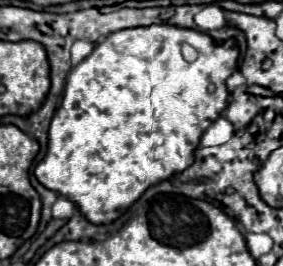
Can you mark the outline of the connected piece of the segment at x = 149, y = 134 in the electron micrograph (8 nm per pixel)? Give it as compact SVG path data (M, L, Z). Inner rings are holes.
M153 24L153 26L135 26L135 28L125 28L125 30L117 30L113 34L109 34L103 42L99 42L93 52L79 62L77 66L71 68L69 76L67 76L67 84L65 84L65 92L63 92L63 100L61 106L57 108L53 120L51 120L51 128L49 128L49 146L47 146L47 154L45 158L35 166L35 178L49 190L69 198L73 204L77 204L77 208L81 210L81 214L93 222L93 224L109 224L115 218L119 218L135 200L139 200L139 196L153 184L159 184L167 178L171 178L177 172L183 172L187 166L193 164L193 150L199 146L199 138L201 134L221 116L221 112L227 108L227 86L225 80L233 74L235 66L237 66L237 58L239 58L239 48L233 40L227 40L223 44L217 44L209 34L201 32L201 30L191 30L191 28L179 28L173 24ZM181 44L191 44L197 50L197 58L195 62L187 62L181 56Z

